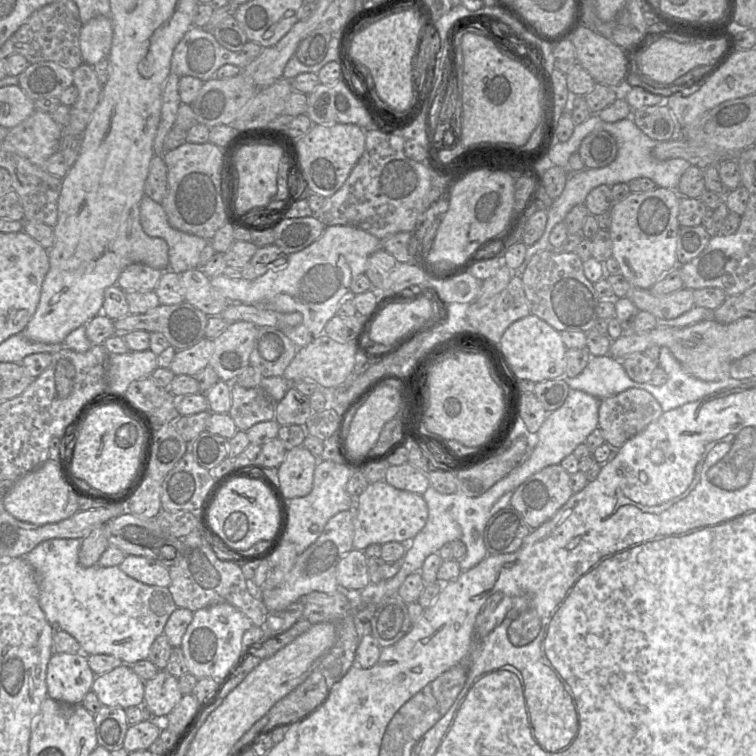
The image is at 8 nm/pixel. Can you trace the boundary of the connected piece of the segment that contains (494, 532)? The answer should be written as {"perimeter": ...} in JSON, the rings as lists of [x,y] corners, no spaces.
{"perimeter":[[[511,505],[497,512],[484,530],[487,555],[512,553],[520,548],[532,529]]]}

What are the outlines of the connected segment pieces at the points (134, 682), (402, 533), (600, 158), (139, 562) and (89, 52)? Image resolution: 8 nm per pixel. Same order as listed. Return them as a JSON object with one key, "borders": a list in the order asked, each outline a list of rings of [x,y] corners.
{"borders":[[[[122,664],[107,673],[96,675],[92,690],[97,694],[102,705],[128,708],[139,706],[143,702],[145,681],[133,670],[132,665]]],[[[386,481],[369,483],[355,500],[355,507],[353,548],[361,551],[371,544],[412,541],[428,518],[428,505],[423,495],[399,490]]],[[[594,130],[582,140],[578,153],[586,168],[604,167],[616,158],[616,141],[610,133]]],[[[127,555],[118,567],[144,584],[168,587],[171,583],[169,568],[152,558]]],[[[99,15],[82,26],[80,50],[83,62],[95,66],[107,58],[113,39],[113,23],[110,16]]]]}

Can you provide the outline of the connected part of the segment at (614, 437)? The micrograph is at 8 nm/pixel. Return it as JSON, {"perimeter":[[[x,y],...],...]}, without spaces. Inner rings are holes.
{"perimeter":[[[630,388],[601,399],[599,425],[606,443],[620,448],[662,414],[656,398],[648,391]]]}

